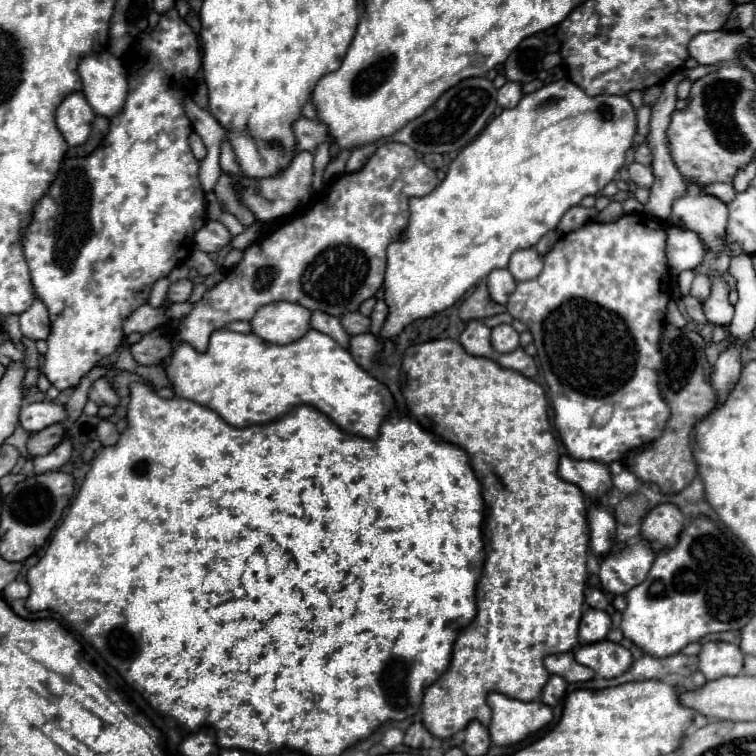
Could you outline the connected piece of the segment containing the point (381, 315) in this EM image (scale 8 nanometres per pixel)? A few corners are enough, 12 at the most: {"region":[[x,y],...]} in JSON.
{"region":[[378,300],[370,314],[370,332],[378,336],[388,306]]}

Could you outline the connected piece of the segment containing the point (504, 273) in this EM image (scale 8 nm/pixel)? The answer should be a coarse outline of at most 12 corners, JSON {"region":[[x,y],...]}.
{"region":[[506,268],[488,274],[492,300],[506,304],[516,280]]}

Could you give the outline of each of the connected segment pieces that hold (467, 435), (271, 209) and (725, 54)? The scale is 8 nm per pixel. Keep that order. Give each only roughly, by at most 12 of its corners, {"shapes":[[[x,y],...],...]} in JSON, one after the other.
{"shapes":[[[452,338],[404,352],[409,413],[488,506],[478,614],[424,726],[538,700],[578,644],[586,498],[544,388]],[[230,142],[220,168],[232,178],[236,198],[272,222],[294,214],[312,184],[310,152],[296,152],[268,178],[248,178]],[[702,32],[688,52],[698,64],[738,58],[744,32]]]}

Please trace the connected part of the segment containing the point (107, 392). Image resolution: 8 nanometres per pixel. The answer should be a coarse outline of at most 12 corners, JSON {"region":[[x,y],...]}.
{"region":[[104,378],[94,382],[90,400],[118,406],[120,398]]}

